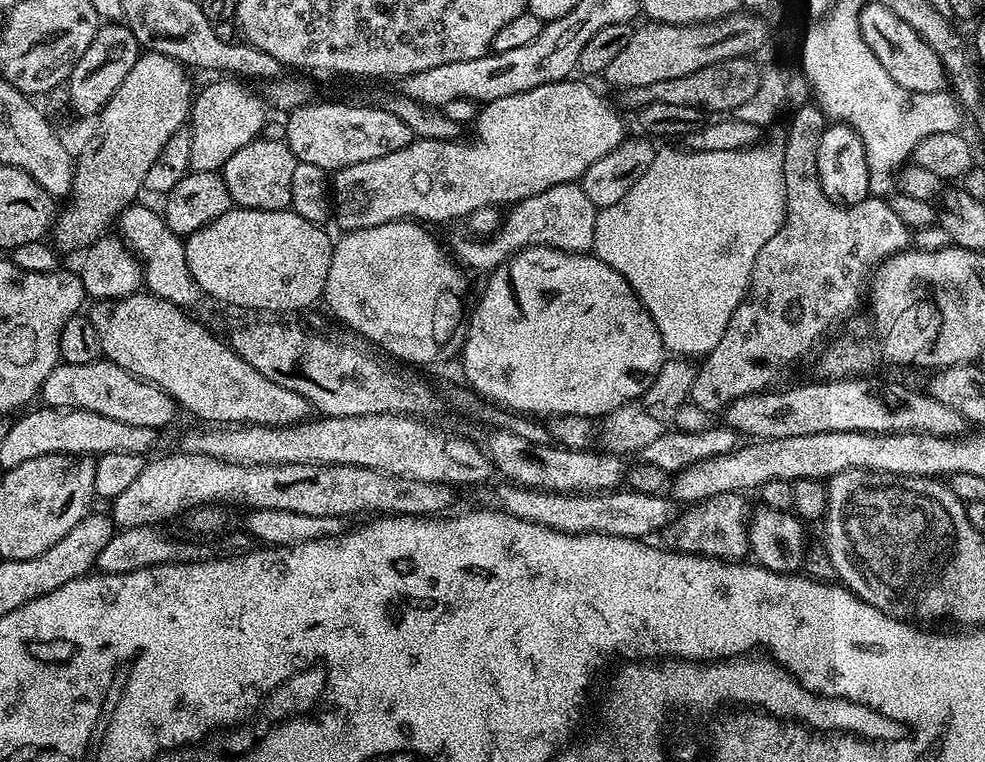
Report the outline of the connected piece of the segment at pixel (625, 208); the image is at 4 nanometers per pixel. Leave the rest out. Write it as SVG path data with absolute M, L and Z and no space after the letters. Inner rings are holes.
M756 142L738 150L657 151L654 162L650 162L650 170L646 170L646 174L642 174L642 178L638 178L638 182L630 186L626 198L622 198L622 202L616 202L614 206L599 209L596 213L596 229L592 243L594 255L611 266L632 287L632 293L640 299L642 306L650 314L658 334L664 339L665 349L672 351L673 348L684 356L697 355L696 357L711 352L712 347L722 338L734 310L748 295L748 285L752 282L752 271L758 258L758 250L762 250L762 246L766 246L766 242L770 242L770 238L774 238L774 234L778 234L778 230L784 225L786 215L786 190L782 172L784 150L779 143L760 143Z

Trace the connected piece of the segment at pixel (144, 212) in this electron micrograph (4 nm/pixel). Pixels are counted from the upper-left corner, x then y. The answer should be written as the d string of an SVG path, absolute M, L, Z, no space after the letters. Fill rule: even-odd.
M134 203L120 213L118 217L119 239L131 249L135 259L142 265L143 287L157 299L188 310L195 302L196 296L198 297L198 289L186 266L184 240L172 233L170 226L166 226L163 215L157 209L155 212L152 208L143 208L142 204Z

